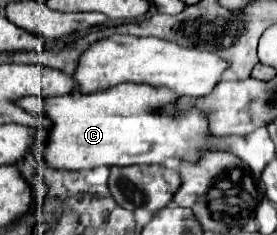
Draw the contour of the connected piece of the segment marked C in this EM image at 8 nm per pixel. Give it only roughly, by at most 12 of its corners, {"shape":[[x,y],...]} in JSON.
{"shape":[[120,84],[16,100],[52,122],[46,166],[198,160],[206,114],[156,108],[178,94]]}

